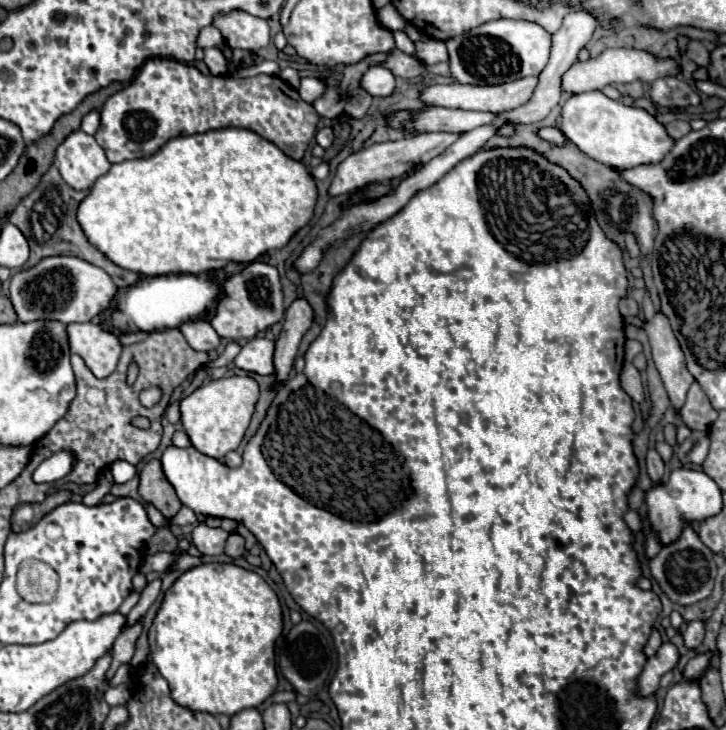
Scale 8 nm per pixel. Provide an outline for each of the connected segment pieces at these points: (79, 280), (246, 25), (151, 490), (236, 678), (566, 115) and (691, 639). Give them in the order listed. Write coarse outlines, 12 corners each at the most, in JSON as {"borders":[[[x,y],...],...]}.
{"borders":[[[76,256],[10,276],[20,322],[88,322],[110,306],[112,278]],[[244,10],[216,14],[216,26],[230,48],[268,46],[264,18]],[[148,460],[140,470],[138,494],[166,518],[182,502],[166,480],[160,460]],[[200,564],[148,630],[172,698],[236,714],[276,688],[282,608]],[[572,96],[560,130],[618,170],[660,164],[676,142],[650,112]],[[690,622],[684,632],[686,646],[696,648],[702,642],[704,626]]]}

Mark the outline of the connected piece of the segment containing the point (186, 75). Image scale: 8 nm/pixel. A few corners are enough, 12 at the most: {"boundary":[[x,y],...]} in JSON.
{"boundary":[[152,58],[104,102],[110,162],[234,126],[302,160],[320,116],[278,76]]}

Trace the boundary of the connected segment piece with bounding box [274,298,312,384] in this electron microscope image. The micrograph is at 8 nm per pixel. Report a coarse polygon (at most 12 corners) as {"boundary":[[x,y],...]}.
{"boundary":[[304,298],[286,310],[274,350],[274,382],[286,382],[312,308]]}

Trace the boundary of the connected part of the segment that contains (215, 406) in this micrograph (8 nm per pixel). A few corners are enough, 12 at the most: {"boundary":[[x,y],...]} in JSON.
{"boundary":[[230,376],[180,404],[192,446],[218,460],[250,424],[258,382]]}

